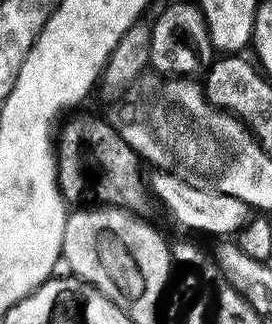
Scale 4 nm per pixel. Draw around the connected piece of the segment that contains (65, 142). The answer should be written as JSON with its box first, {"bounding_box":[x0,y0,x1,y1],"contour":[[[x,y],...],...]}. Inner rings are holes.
{"bounding_box":[56,117,150,211],"contour":[[[75,117],[65,120],[58,133],[56,184],[65,202],[96,202],[104,207],[140,211],[150,201],[146,177],[140,174],[141,157],[122,139],[115,124],[107,125],[92,117]]]}

